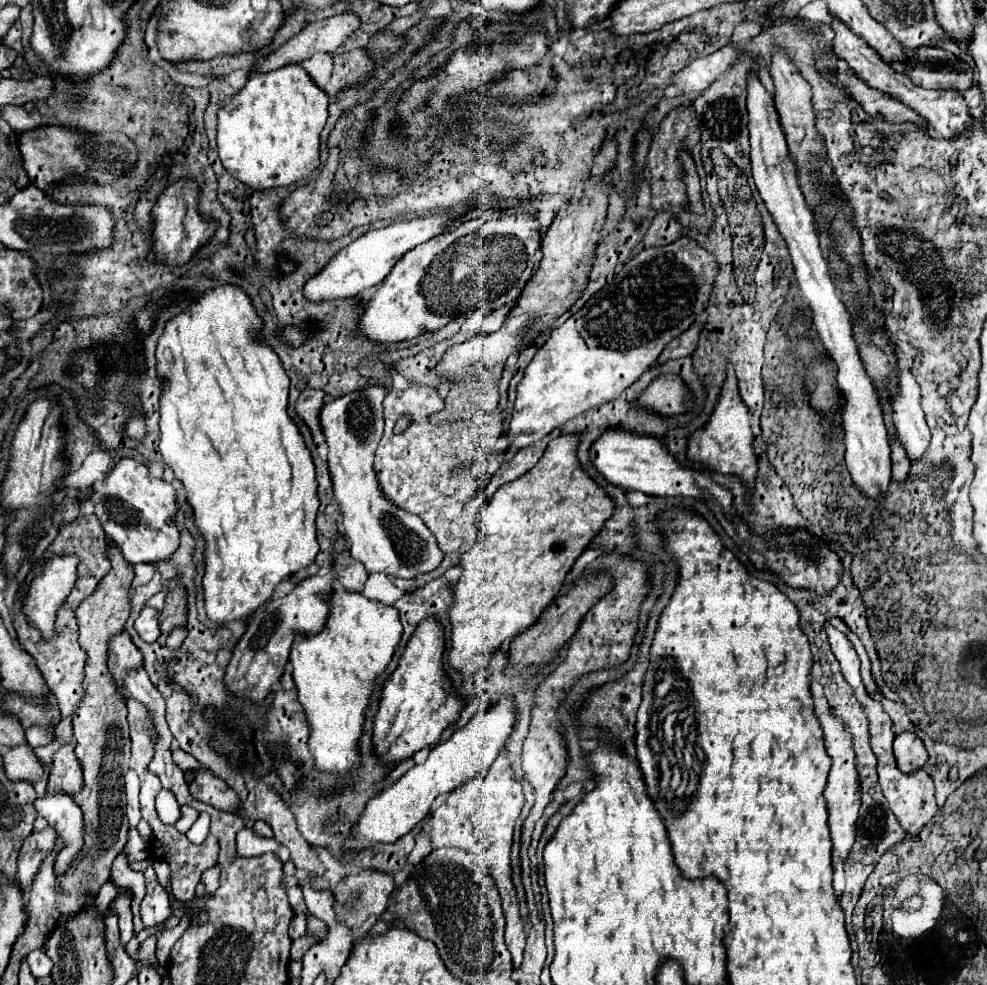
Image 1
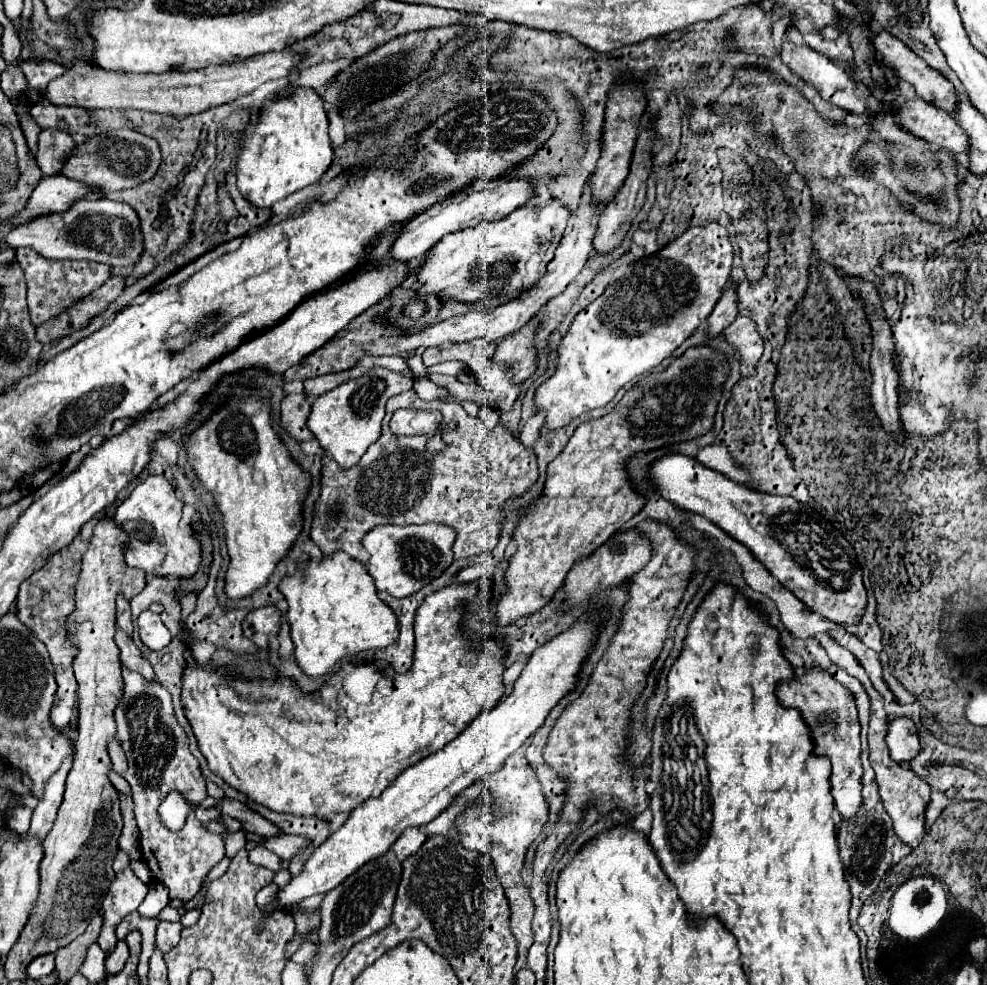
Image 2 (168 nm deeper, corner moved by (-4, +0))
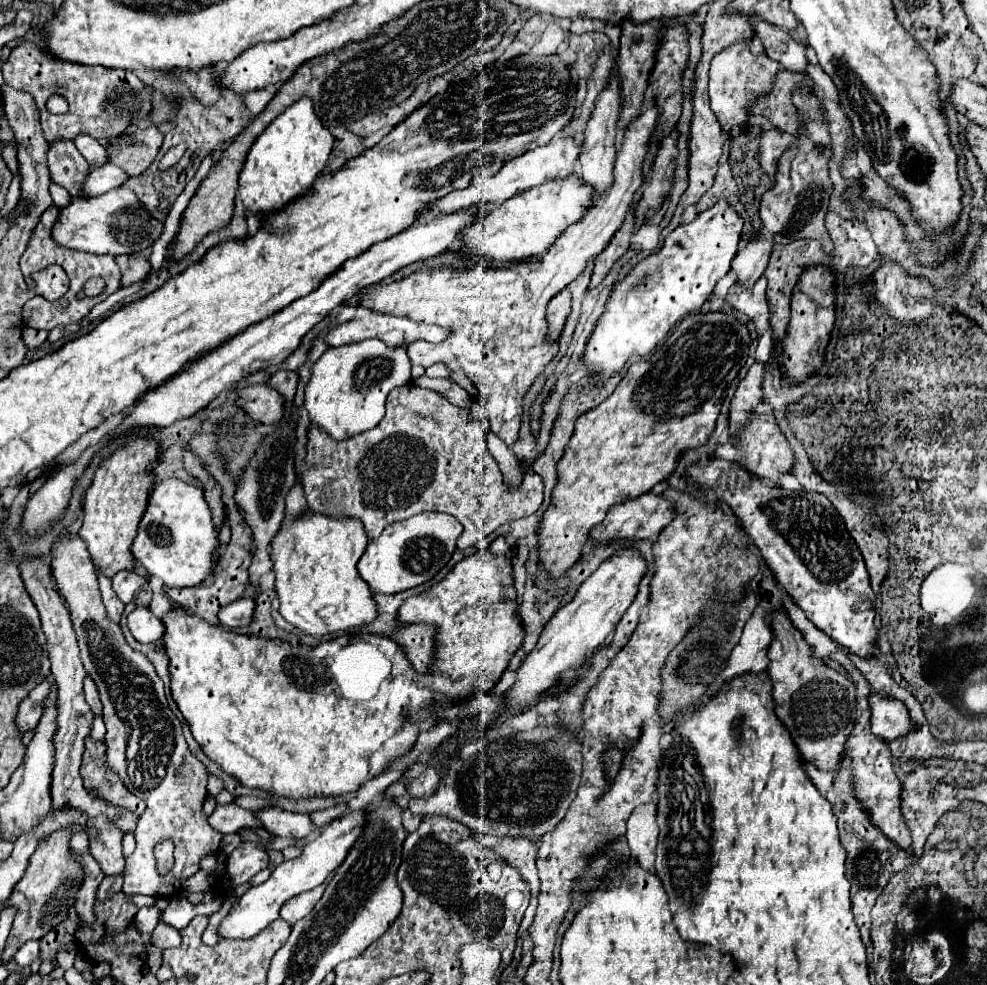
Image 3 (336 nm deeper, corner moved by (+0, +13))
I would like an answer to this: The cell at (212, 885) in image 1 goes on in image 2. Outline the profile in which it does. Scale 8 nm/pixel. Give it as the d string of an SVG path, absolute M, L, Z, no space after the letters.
M240 830L233 834L226 834L224 836L226 856L233 858L237 852L244 848L246 844L245 831Z

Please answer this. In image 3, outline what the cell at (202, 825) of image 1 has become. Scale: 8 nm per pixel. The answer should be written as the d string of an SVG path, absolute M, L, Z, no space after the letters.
M236 803L230 805L218 805L214 813L208 817L208 823L212 829L216 829L222 835L228 833L238 833L238 829L258 829L262 827L260 819L252 815L252 811L238 807Z

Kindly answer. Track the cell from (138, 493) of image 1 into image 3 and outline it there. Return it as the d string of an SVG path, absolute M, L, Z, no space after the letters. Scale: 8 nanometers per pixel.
M180 479L158 481L132 543L132 555L168 587L198 587L208 581L222 549L218 549L218 533L202 489Z

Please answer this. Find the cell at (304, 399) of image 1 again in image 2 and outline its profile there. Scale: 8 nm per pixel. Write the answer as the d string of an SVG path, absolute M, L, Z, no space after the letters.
M304 392L302 394L288 394L282 400L282 426L298 442L314 440L314 436L310 434L310 430L306 426L308 416L310 416L310 404L308 404Z

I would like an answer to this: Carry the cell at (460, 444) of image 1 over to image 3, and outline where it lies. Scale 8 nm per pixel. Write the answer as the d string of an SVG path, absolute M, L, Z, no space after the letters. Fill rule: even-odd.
M414 383L396 387L390 391L384 419L380 421L378 427L366 433L354 435L342 441L334 441L320 427L310 425L308 441L306 441L306 457L304 457L304 465L300 473L302 473L300 483L302 483L304 497L308 501L310 511L326 513L330 517L340 517L340 515L356 517L364 523L370 539L378 537L388 525L396 521L404 521L406 517L412 517L416 513L442 511L442 513L454 515L464 527L458 539L458 549L466 549L478 543L480 539L484 539L486 535L490 535L504 523L532 515L542 505L542 499L544 499L542 479L528 467L524 467L522 485L510 491L502 481L498 463L488 451L486 433L476 421L470 419L468 409L460 409L448 403L438 393L430 389L422 389ZM466 499L468 501L476 499L480 503L486 503L486 511L454 511L454 505Z

